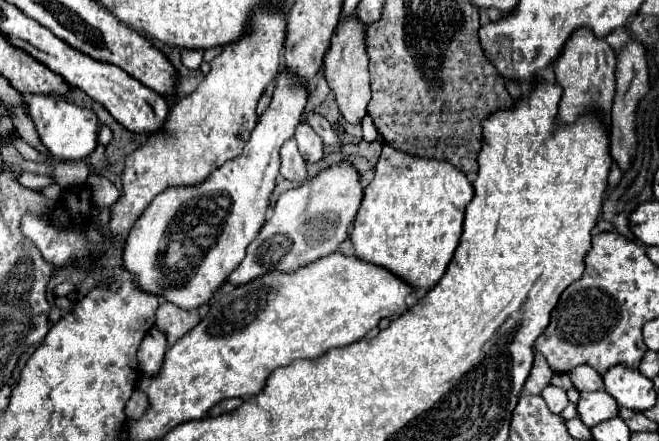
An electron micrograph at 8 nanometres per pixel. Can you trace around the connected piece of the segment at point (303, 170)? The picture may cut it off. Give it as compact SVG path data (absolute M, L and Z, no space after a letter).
M285 143L281 147L281 177L299 183L307 179L307 163L297 151L297 143Z

